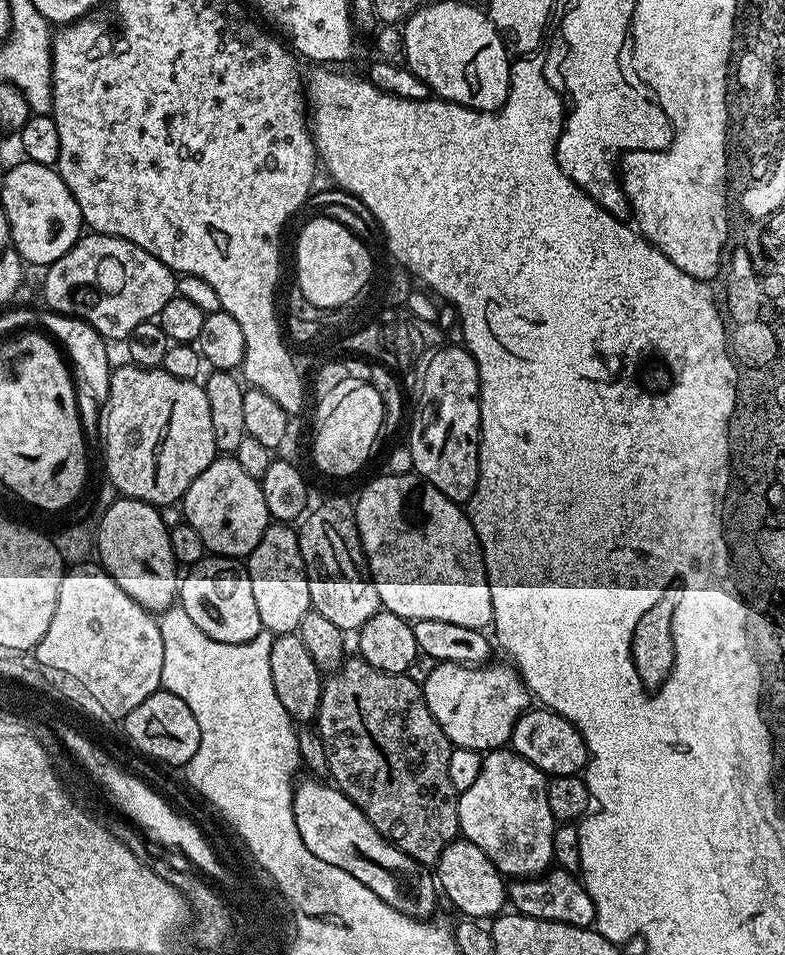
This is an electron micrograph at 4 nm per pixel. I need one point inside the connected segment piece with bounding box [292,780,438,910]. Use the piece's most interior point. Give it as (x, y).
(332, 825)

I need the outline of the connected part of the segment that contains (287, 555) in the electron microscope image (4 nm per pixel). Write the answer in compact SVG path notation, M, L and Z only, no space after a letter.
M272 522L262 534L258 546L254 546L252 553L246 557L250 587L254 589L254 603L258 606L261 629L273 634L296 632L302 618L306 618L312 607L299 540L295 527L284 522Z

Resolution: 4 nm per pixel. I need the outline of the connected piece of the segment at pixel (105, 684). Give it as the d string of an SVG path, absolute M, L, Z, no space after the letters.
M88 567L65 571L54 618L37 642L34 657L41 666L63 669L83 681L109 718L123 718L161 687L164 643L160 621L126 594L103 567Z

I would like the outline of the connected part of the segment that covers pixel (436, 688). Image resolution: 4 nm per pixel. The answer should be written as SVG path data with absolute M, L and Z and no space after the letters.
M489 662L479 666L466 664L442 664L437 663L436 668L428 677L423 677L422 687L426 706L430 706L430 714L442 726L448 741L458 748L469 748L481 754L487 754L495 749L503 748L512 739L512 731L515 723L521 715L530 708L530 693L528 687L520 679L519 672L511 663L496 664Z

